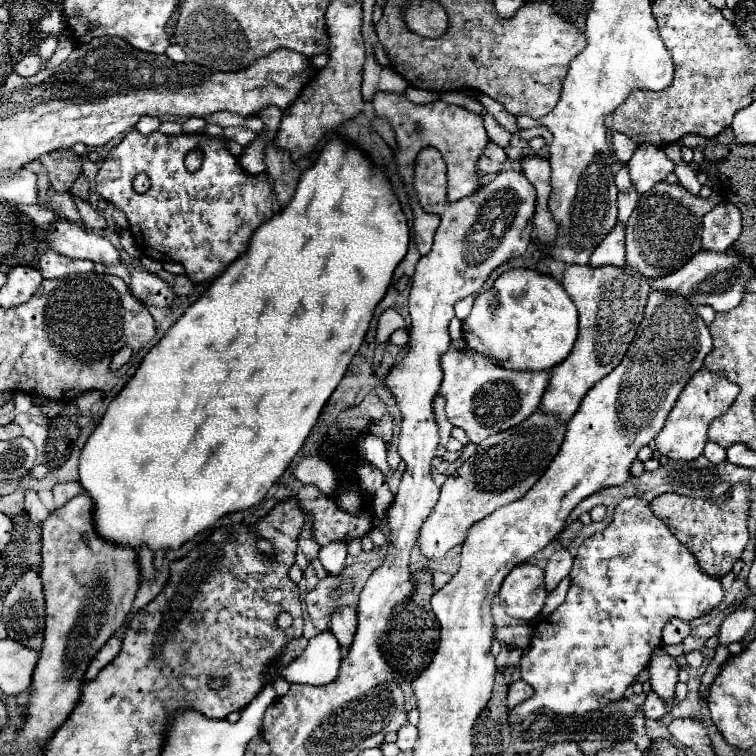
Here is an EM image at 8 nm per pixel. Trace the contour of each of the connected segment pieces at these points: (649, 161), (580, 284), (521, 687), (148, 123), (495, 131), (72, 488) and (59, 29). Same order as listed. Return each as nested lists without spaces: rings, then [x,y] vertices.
[[[642,144],[626,164],[632,184],[638,194],[648,192],[656,182],[664,181],[674,171],[674,163],[664,154],[662,146]]]
[[[568,266],[562,278],[562,286],[576,304],[580,328],[572,352],[552,368],[552,378],[542,396],[540,410],[544,414],[558,416],[560,422],[568,422],[576,414],[586,392],[606,374],[610,374],[624,358],[644,316],[650,286],[648,280],[642,274],[636,274],[636,270],[630,266],[624,270]]]
[[[518,680],[510,686],[510,692],[508,692],[508,708],[514,708],[516,704],[524,702],[526,698],[532,696],[532,688],[524,682],[524,680]]]
[[[144,116],[144,118],[140,118],[140,122],[136,124],[136,130],[142,132],[142,134],[152,134],[152,132],[156,132],[158,128],[160,128],[160,118],[156,118],[156,116]]]
[[[484,114],[482,116],[484,118],[484,126],[486,126],[486,130],[488,130],[488,136],[490,136],[490,140],[494,142],[494,144],[498,144],[498,146],[502,146],[502,148],[506,148],[506,146],[510,146],[510,140],[512,140],[512,134],[508,132],[508,130],[504,130],[490,114]]]
[[[58,482],[54,486],[54,502],[56,508],[64,506],[68,500],[72,500],[74,496],[78,496],[82,492],[82,486],[78,482]]]
[[[60,10],[50,12],[48,16],[44,16],[44,20],[40,20],[36,28],[36,40],[34,45],[39,45],[40,41],[46,39],[48,34],[62,34],[66,28],[66,18]]]

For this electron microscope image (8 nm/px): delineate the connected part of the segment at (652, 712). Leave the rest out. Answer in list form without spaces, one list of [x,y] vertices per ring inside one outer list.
[[[650,692],[646,702],[644,702],[644,712],[646,712],[646,718],[660,720],[666,714],[666,704],[664,704],[664,700],[656,692]]]

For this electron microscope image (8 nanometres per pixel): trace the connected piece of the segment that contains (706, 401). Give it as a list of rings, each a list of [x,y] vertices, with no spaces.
[[[698,370],[696,376],[690,378],[688,386],[684,386],[676,406],[668,414],[668,420],[662,428],[662,432],[656,436],[656,448],[662,456],[668,456],[670,460],[684,460],[690,462],[698,458],[708,442],[708,426],[716,416],[722,416],[732,406],[734,398],[738,394],[738,386],[726,380],[720,374],[710,374],[708,370]]]

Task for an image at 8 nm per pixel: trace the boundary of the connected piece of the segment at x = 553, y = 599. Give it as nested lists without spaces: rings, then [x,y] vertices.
[[[564,578],[564,580],[558,584],[558,588],[546,598],[546,604],[544,604],[544,610],[542,610],[544,616],[550,616],[550,614],[564,602],[564,596],[566,596],[568,586],[570,586],[570,578]]]

